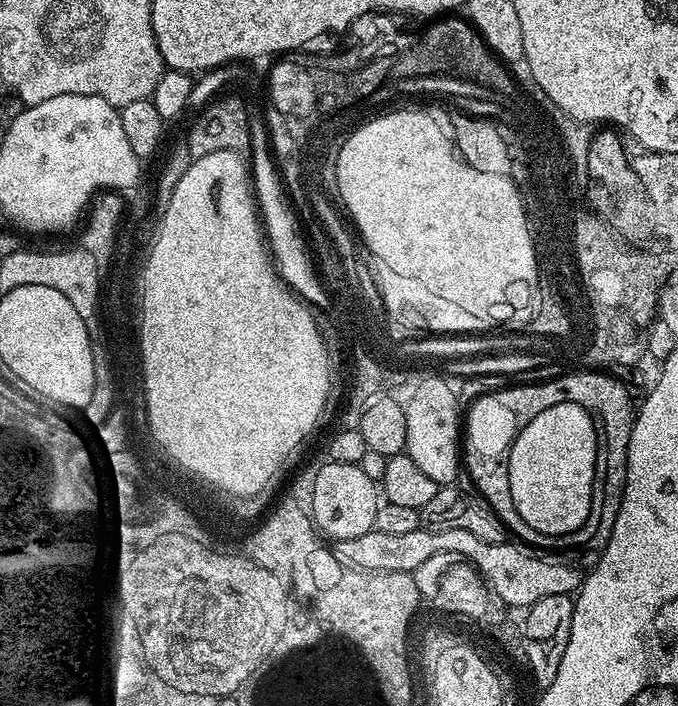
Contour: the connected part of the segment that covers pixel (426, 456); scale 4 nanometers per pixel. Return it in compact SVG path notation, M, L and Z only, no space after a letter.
M432 376L429 380L421 379L411 389L412 397L404 404L406 414L406 454L430 478L434 478L437 486L448 486L453 483L456 471L462 468L462 408L457 403L457 389L440 376Z

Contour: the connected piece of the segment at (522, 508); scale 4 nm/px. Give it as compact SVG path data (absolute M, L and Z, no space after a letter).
M562 402L533 418L518 434L508 467L512 472L510 494L522 522L544 538L570 534L583 526L591 512L596 454L596 423L582 406Z

